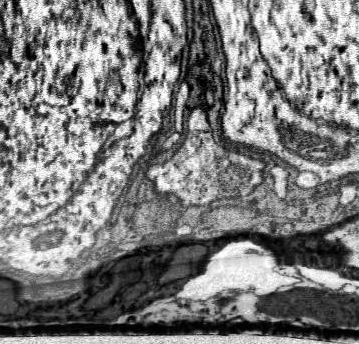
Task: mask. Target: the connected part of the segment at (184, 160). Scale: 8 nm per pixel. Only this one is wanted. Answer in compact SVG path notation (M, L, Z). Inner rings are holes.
M195 107L187 119L187 133L185 141L173 153L173 157L161 165L151 165L145 177L153 183L155 193L159 195L177 195L183 207L189 205L209 205L217 199L225 197L245 197L257 185L263 183L263 167L261 159L251 159L237 151L227 151L225 147L217 145L209 127L207 113L203 107Z

